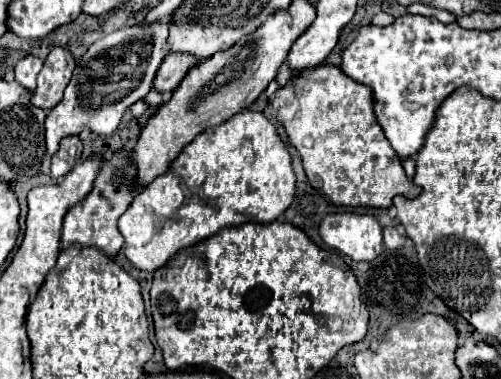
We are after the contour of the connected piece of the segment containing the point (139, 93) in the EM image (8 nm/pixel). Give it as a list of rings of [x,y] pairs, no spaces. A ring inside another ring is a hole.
[[[167,16],[153,24],[135,24],[117,30],[91,44],[91,48],[79,60],[63,100],[47,114],[47,152],[51,156],[59,148],[61,138],[81,134],[85,128],[97,136],[111,136],[117,130],[129,106],[143,100],[153,90],[157,68],[169,54],[167,38],[171,24],[173,16]],[[115,100],[125,100],[125,110],[121,104],[115,104]]]

